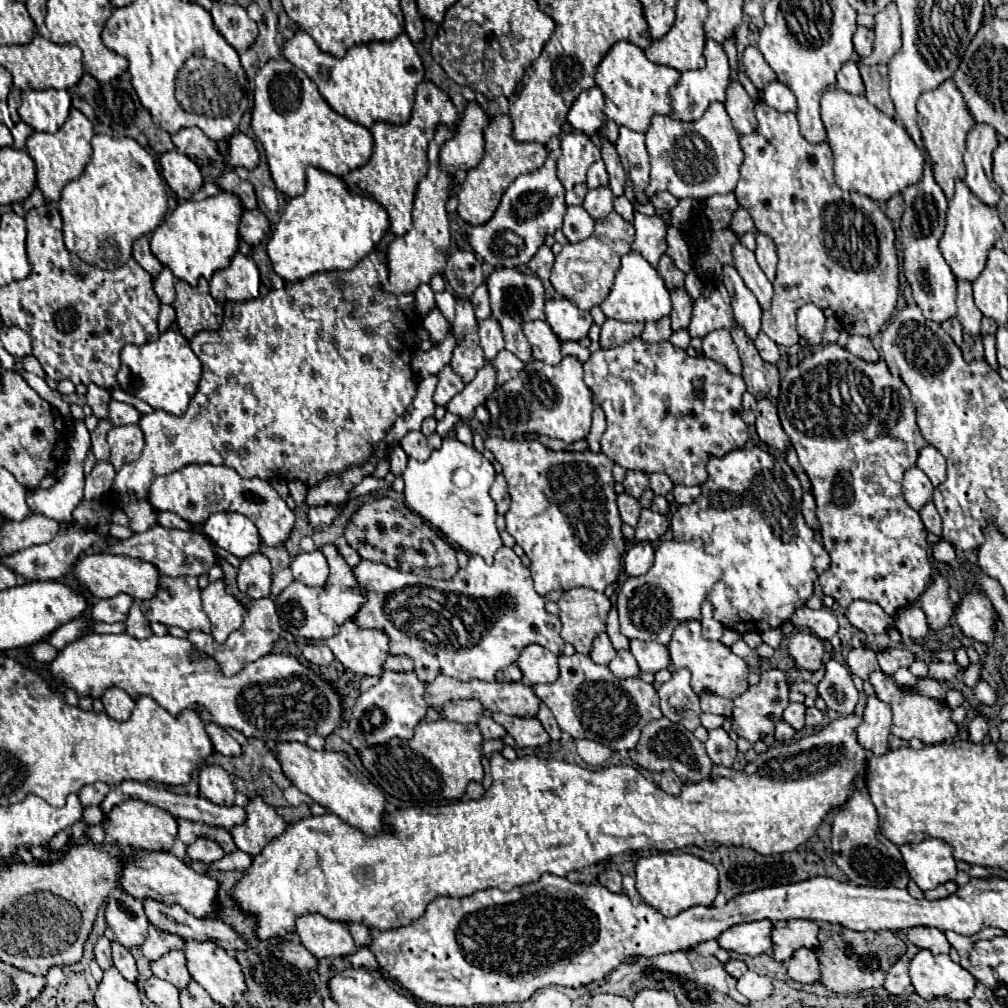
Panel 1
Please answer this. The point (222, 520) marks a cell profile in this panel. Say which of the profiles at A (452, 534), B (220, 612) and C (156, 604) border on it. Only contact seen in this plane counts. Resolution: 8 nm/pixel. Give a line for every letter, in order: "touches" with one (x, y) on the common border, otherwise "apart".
A: apart
B: apart
C: apart

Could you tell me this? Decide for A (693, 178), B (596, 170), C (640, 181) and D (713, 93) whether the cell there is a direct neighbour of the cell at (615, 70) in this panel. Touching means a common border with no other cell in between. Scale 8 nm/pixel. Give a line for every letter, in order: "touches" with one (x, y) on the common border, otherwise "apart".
A: touches (652, 117)
B: apart
C: touches (632, 129)
D: touches (670, 95)

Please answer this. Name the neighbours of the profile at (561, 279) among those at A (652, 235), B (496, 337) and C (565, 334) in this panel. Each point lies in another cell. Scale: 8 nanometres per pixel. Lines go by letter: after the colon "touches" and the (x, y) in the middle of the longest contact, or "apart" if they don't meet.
A: touches (634, 235)
B: apart
C: touches (575, 304)

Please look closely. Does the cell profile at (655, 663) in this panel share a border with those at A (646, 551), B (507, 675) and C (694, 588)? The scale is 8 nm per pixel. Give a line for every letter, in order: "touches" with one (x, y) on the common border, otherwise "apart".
A: apart
B: apart
C: touches (649, 642)

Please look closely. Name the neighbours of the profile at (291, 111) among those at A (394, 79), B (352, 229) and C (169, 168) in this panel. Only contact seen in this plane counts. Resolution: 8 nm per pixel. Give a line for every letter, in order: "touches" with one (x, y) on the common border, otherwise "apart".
A: touches (322, 94)
B: touches (305, 178)
C: apart

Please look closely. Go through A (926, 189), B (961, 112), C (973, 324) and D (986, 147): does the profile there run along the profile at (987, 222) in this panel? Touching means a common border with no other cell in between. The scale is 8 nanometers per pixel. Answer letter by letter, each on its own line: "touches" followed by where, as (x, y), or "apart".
A: touches (939, 244)
B: touches (954, 187)
C: touches (964, 280)
D: touches (976, 195)

